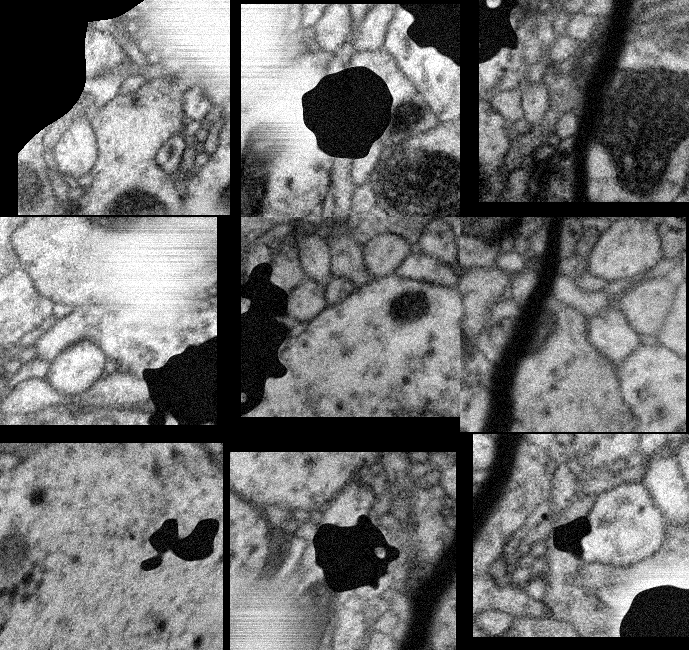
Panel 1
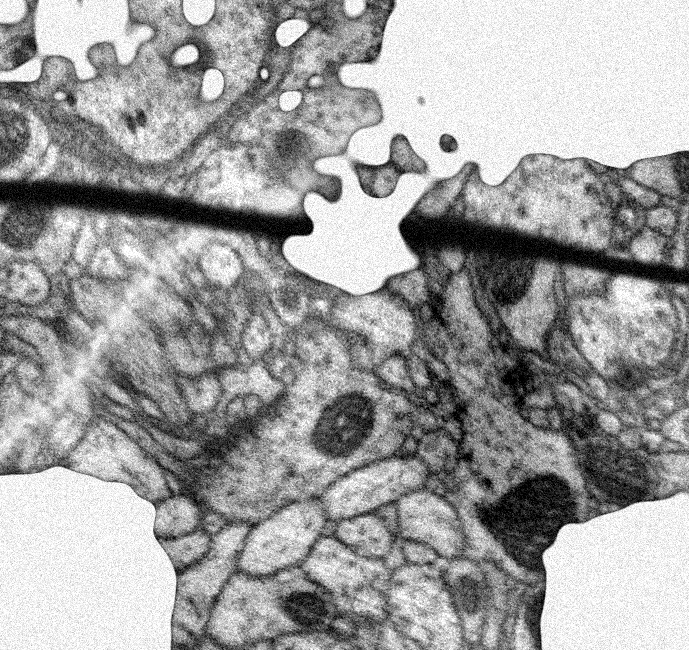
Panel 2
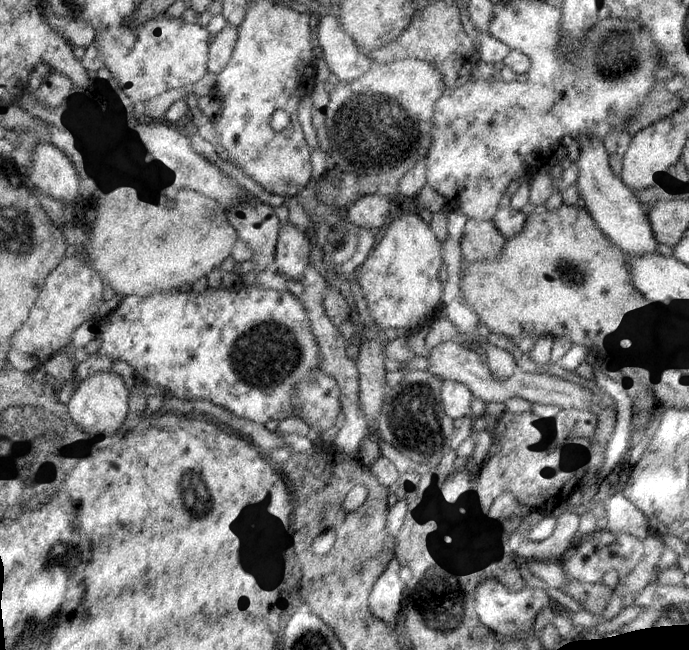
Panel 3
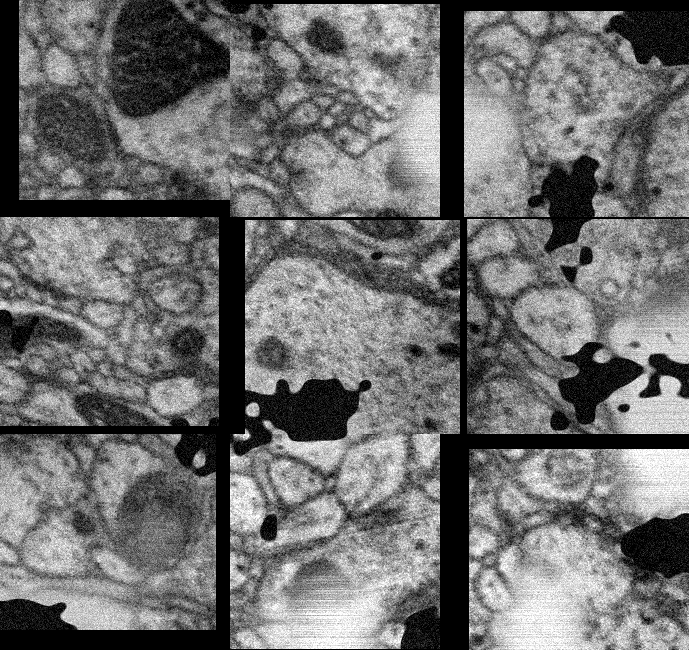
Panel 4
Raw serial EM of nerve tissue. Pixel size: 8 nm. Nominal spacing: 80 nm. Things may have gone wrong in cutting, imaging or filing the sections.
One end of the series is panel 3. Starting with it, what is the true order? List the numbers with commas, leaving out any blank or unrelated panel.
3, 2, 4, 1

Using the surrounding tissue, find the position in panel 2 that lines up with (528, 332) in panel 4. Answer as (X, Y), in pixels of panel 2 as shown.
(152, 465)

